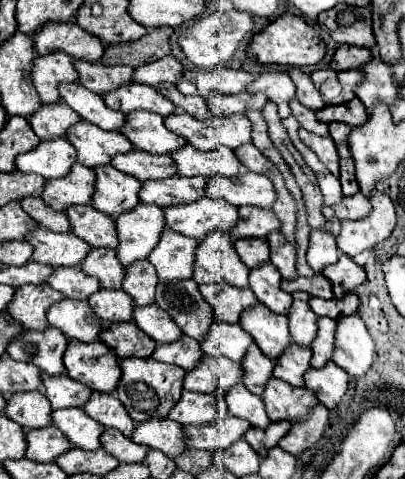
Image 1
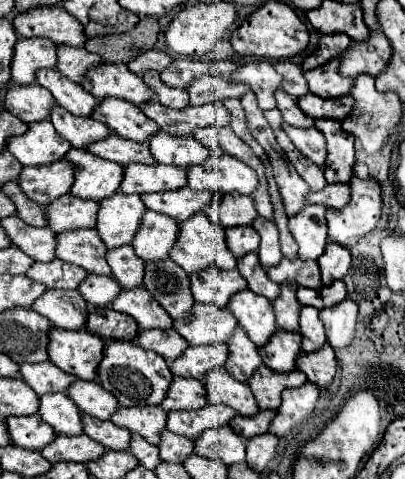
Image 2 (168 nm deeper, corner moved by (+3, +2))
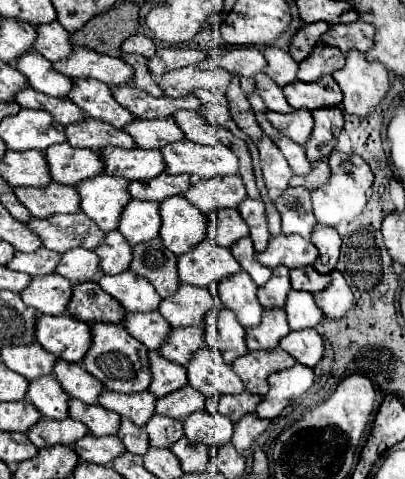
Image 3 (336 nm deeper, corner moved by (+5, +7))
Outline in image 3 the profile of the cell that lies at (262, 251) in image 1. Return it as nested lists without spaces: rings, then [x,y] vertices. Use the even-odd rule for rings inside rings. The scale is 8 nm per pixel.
[[[217,208],[213,212],[211,236],[223,248],[231,248],[237,240],[249,236],[249,226],[241,220],[241,214],[233,208]]]

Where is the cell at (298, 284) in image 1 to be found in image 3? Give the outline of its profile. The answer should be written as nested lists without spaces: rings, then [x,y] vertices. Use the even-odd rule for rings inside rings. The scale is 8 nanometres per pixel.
[[[281,234],[269,238],[267,250],[257,254],[257,260],[271,270],[277,266],[287,266],[289,270],[293,270],[293,268],[313,266],[317,254],[319,254],[317,248],[309,240],[303,240],[301,236]]]

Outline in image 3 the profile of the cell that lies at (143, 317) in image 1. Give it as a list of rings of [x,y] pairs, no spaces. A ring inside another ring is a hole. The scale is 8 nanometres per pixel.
[[[131,270],[115,276],[101,276],[99,286],[117,298],[117,302],[125,308],[125,312],[153,312],[159,308],[161,298],[149,280],[133,274]]]

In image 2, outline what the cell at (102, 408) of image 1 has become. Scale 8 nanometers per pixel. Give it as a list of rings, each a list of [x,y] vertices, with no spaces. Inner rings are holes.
[[[77,379],[67,387],[69,397],[77,403],[81,413],[87,413],[97,419],[109,419],[111,413],[117,411],[117,401],[107,393],[97,381],[83,381]]]

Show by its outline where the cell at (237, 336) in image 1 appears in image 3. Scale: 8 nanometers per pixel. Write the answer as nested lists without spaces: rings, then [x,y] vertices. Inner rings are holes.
[[[179,284],[179,290],[161,302],[161,316],[173,328],[187,328],[187,326],[205,326],[205,316],[217,308],[215,298],[207,288]]]

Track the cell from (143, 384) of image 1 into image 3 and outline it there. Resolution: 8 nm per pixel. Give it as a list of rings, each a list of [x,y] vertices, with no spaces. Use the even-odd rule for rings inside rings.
[[[93,324],[91,338],[93,338],[93,344],[83,358],[83,366],[91,376],[103,382],[105,390],[135,394],[149,388],[153,380],[149,372],[149,350],[145,348],[145,344],[129,336],[123,324]]]

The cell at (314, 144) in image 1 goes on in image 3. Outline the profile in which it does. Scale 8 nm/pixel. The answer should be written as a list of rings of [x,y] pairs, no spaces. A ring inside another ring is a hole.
[[[293,110],[289,114],[279,114],[279,112],[267,112],[269,122],[283,132],[285,136],[289,136],[293,142],[297,144],[305,144],[305,140],[309,140],[311,132],[313,132],[313,118],[309,112],[301,112],[301,110]]]

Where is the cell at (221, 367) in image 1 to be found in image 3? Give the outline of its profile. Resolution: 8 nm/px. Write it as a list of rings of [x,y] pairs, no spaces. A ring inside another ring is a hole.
[[[173,328],[167,342],[159,348],[161,356],[169,362],[189,366],[189,360],[193,358],[193,352],[205,348],[205,332],[203,328]]]

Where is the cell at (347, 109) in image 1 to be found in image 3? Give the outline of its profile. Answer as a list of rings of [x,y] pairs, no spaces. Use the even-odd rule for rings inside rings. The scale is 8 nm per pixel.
[[[323,76],[321,80],[313,84],[305,82],[295,82],[287,84],[283,88],[287,102],[295,110],[319,110],[319,108],[333,108],[341,104],[341,88],[337,88],[337,82],[333,76]]]

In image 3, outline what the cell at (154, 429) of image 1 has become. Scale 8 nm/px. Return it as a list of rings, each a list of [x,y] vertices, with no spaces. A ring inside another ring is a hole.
[[[105,390],[99,398],[99,404],[103,408],[129,418],[139,428],[143,428],[149,422],[149,418],[155,414],[155,402],[157,402],[157,396],[153,396],[147,390],[137,394],[117,394],[117,392]]]

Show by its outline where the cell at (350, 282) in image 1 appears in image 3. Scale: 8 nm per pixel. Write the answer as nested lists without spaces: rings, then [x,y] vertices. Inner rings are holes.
[[[317,226],[311,234],[311,242],[319,250],[315,270],[321,274],[329,274],[331,270],[335,270],[335,264],[339,260],[339,252],[341,252],[341,238],[339,238],[337,230],[329,228],[329,226]]]

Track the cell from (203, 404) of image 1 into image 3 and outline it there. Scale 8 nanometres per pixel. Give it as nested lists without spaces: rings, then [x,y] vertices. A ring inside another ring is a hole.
[[[149,352],[149,360],[151,360],[151,372],[153,372],[149,392],[153,392],[157,398],[177,392],[189,384],[183,366],[161,358],[159,352]]]

